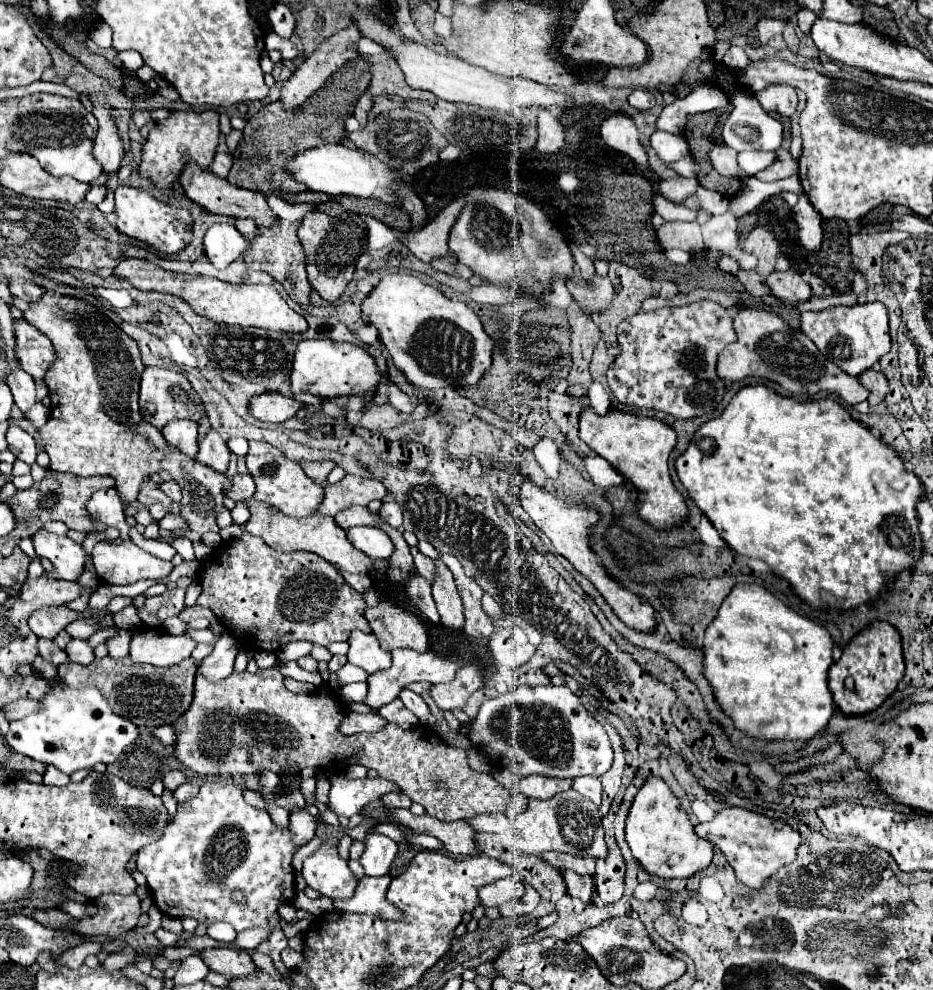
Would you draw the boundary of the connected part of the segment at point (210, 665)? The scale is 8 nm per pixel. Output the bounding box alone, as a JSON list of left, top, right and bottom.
[199,633,237,681]

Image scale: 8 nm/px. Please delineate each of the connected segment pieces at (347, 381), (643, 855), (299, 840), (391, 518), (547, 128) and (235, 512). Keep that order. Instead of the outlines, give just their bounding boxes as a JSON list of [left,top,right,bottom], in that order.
[[291,339,379,399],[625,777,713,879],[291,811,315,845],[379,501,403,529],[535,109,565,153],[231,502,250,525]]

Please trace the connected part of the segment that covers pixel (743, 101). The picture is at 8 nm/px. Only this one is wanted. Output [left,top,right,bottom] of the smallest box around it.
[723,93,783,151]

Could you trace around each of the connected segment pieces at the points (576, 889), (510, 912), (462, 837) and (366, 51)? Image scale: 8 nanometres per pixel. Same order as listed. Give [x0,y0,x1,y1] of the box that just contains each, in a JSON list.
[[563,871,593,903],[499,883,539,917],[385,807,475,855],[355,37,385,57]]

